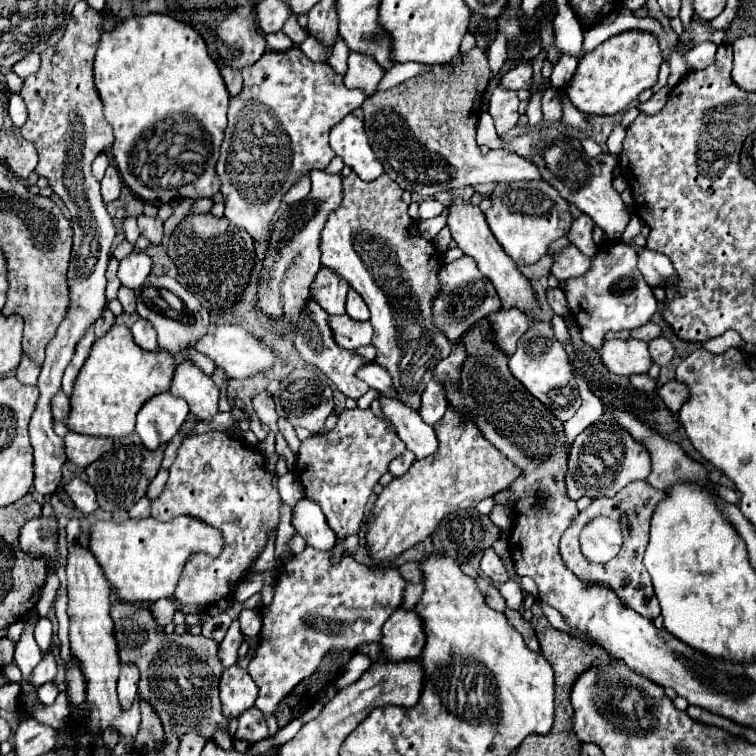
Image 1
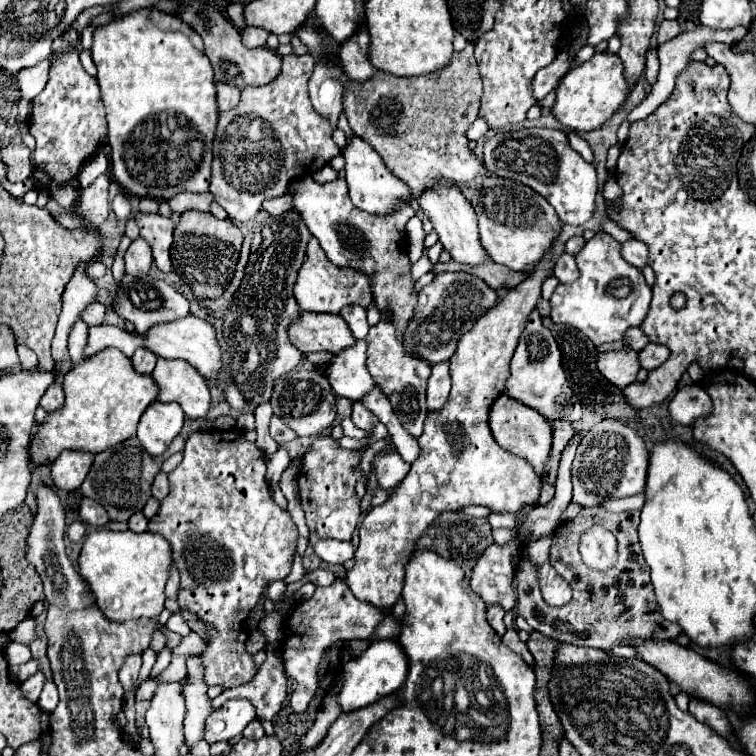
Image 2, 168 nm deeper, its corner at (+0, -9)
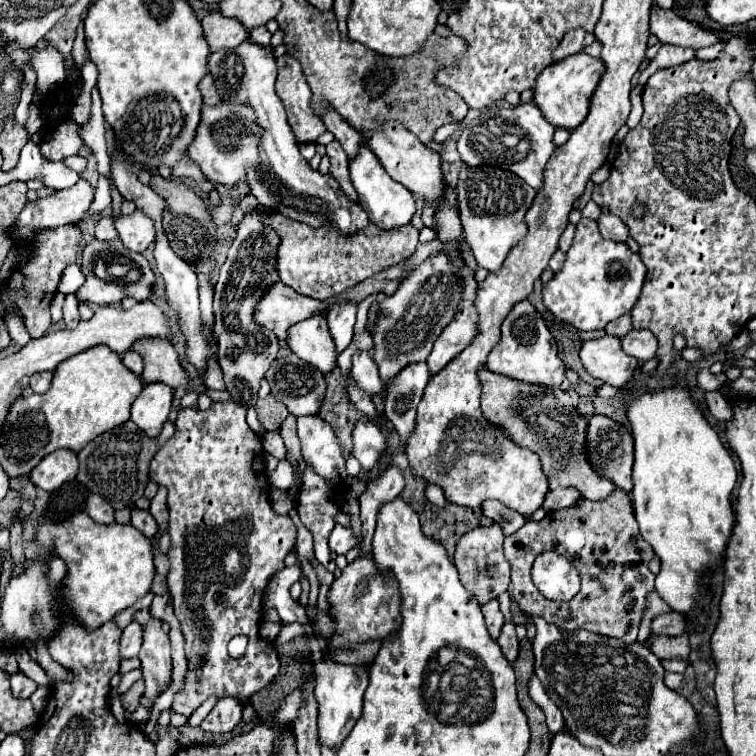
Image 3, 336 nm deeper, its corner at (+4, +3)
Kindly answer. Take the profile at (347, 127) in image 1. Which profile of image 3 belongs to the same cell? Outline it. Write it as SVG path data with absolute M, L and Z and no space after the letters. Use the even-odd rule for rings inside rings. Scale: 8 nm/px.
M362 144L362 148L358 148L358 156L354 156L354 160L348 162L348 170L350 170L350 180L354 184L354 190L358 194L358 204L368 212L372 224L386 230L410 222L416 210L414 196L402 184L392 180L386 170L382 170L382 164L378 164L378 158L374 156L374 152L370 152L370 148L366 148L366 144Z

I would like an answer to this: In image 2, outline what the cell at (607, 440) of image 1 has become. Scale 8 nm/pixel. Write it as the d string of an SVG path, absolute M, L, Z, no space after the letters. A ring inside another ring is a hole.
M602 420L590 432L586 432L576 450L576 458L572 462L572 502L580 506L598 506L600 502L610 498L640 494L644 492L646 484L646 468L648 450L644 446L644 440L632 428L620 424L618 420Z

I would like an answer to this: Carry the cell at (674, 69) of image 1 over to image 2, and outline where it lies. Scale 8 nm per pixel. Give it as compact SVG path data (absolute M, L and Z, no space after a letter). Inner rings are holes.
M696 26L692 32L684 32L684 34L676 36L676 38L672 38L670 42L662 44L662 46L658 48L658 58L660 58L660 74L658 74L658 80L656 80L656 84L652 86L650 94L628 114L628 122L634 124L634 122L638 122L638 120L648 118L648 116L670 96L670 92L674 90L674 84L676 84L678 74L688 66L688 58L690 58L690 54L698 48L698 44L706 44L706 40L714 40L714 42L724 42L724 44L732 46L732 44L740 42L744 36L746 36L746 28L734 28L734 30L726 32L726 30L708 30L706 26Z

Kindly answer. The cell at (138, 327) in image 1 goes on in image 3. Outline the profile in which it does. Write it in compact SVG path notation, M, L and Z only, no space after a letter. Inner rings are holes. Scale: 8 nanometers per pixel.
M128 350L128 352L124 352L122 354L122 362L126 364L126 368L130 368L134 374L142 374L142 370L144 370L144 364L142 364L142 356L138 354L138 352L134 352L134 350Z

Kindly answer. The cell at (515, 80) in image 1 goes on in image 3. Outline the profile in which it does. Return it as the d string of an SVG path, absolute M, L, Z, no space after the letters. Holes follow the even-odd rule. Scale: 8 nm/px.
M576 28L576 30L570 30L562 42L558 44L558 48L554 48L552 52L552 62L558 62L566 56L572 56L572 54L578 54L582 52L586 46L590 46L592 42L596 40L596 36L592 32L586 32L582 28Z

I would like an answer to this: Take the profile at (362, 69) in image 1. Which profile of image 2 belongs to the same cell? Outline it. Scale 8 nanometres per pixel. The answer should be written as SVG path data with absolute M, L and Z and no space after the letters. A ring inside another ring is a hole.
M360 26L354 36L350 36L348 40L344 40L340 44L342 68L346 68L346 74L352 80L368 80L376 72L376 68L370 64L370 60L366 60L368 44L370 44L370 40L368 40L366 26Z

